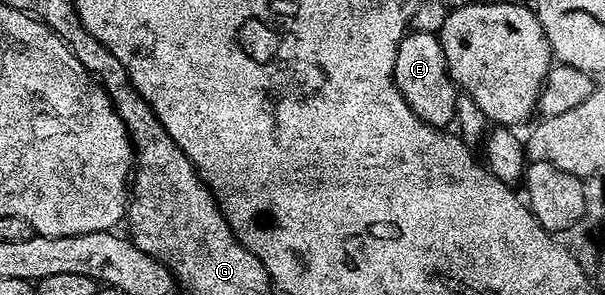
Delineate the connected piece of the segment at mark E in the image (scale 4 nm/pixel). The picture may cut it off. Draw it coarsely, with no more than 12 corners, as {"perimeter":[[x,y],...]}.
{"perimeter":[[403,35],[395,87],[425,124],[454,123],[457,87],[436,35]]}

